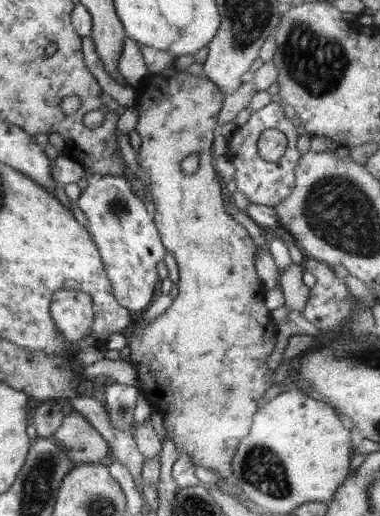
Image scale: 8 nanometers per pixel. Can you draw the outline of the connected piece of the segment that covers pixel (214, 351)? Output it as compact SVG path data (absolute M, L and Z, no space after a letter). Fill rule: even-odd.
M174 63L158 73L146 74L133 92L136 94L135 103L138 105L139 115L135 129L141 141L138 154L136 155L137 162L140 165L140 169L150 175L150 185L148 188L152 192L150 195L155 205L152 217L158 228L163 246L174 255L178 264L179 290L178 296L172 300L172 305L168 309L165 309L163 314L145 324L136 322L127 332L128 346L130 348L129 363L136 369L140 392L145 394L146 399L151 405L151 409L157 410L162 415L164 428L172 436L171 438L174 445L176 445L176 450L180 454L186 453L190 456L196 466L202 466L202 468L208 468L208 470L213 470L214 473L217 473L219 476L219 486L222 486L224 489L229 489L230 487L236 489L236 485L228 485L228 477L232 475L232 471L230 471L232 457L234 457L234 453L238 449L240 439L246 437L248 431L250 431L252 417L254 417L254 413L258 409L258 399L262 399L264 393L272 386L272 383L277 382L279 379L276 377L276 371L272 373L266 364L266 359L268 359L268 356L276 345L277 324L271 318L271 311L266 307L266 294L268 291L255 270L257 247L255 241L250 237L249 231L225 210L230 196L224 189L224 183L218 172L212 168L213 157L210 155L210 149L212 149L215 130L218 127L216 123L217 117L223 108L225 94L207 76L195 76L187 70L181 71L176 68ZM194 153L198 155L199 159L198 170L192 175L186 175L182 171L182 161L184 161L185 157L194 155Z

